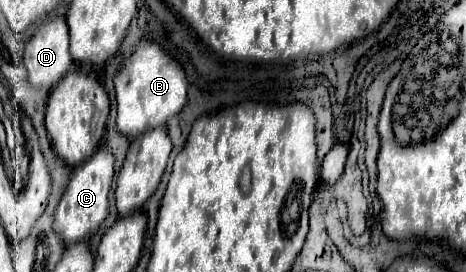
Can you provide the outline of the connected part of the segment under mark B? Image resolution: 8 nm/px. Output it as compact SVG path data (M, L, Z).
M142 39L116 73L114 89L118 109L116 125L120 133L136 137L146 129L166 125L168 117L176 115L184 107L188 81L184 67L172 55L168 55L156 41Z

